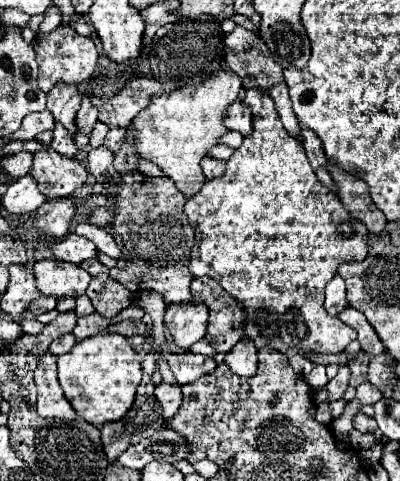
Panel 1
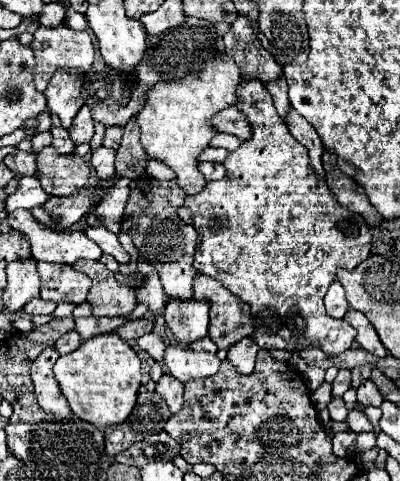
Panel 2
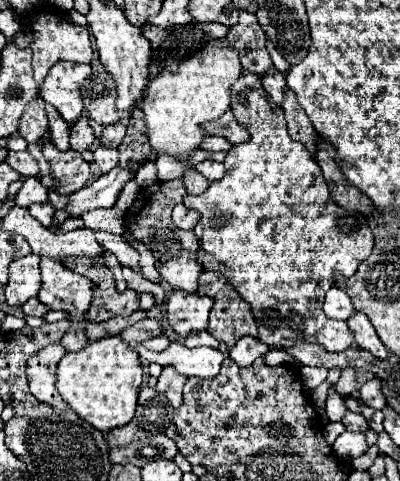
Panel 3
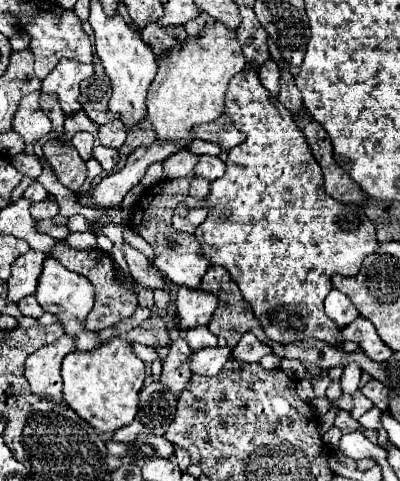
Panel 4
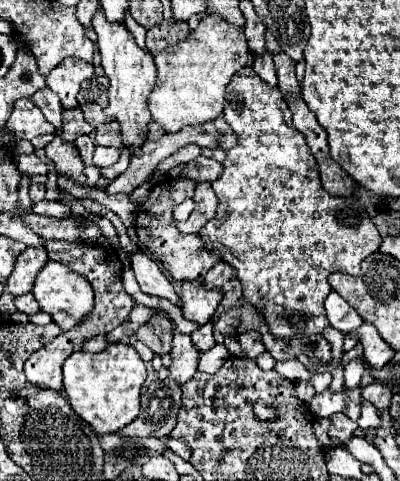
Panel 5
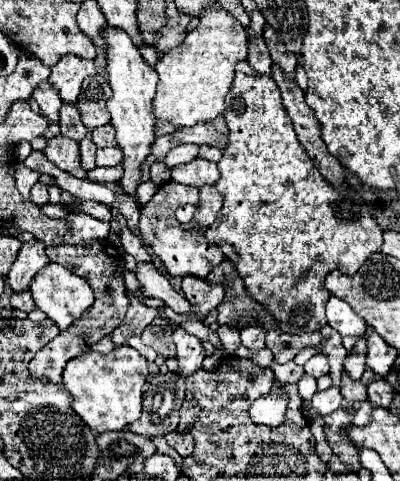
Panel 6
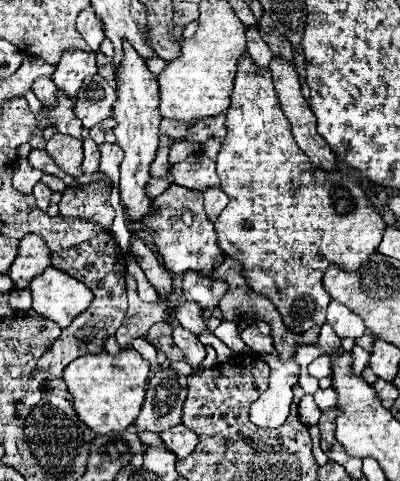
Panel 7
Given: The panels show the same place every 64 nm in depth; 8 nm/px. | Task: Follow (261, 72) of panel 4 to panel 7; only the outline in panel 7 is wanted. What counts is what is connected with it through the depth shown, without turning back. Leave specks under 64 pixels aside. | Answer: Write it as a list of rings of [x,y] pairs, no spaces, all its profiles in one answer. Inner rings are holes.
[[[248,28],[246,30],[246,42],[248,42],[248,54],[252,56],[254,64],[260,68],[268,68],[270,60],[272,60],[272,52],[268,48],[268,44],[262,40],[258,28]]]

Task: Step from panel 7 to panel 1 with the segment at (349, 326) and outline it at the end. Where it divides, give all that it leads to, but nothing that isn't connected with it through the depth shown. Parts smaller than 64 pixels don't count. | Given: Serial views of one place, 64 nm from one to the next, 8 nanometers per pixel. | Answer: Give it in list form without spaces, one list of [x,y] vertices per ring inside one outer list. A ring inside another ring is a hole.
[[[334,276],[328,286],[326,286],[326,300],[324,306],[330,316],[338,316],[346,306],[346,296],[344,296],[344,280],[340,276]]]

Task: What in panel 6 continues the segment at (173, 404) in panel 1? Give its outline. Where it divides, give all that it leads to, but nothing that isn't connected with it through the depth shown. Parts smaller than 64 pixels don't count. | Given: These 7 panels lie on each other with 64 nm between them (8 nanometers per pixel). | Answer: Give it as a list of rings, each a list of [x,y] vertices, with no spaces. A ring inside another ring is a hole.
[[[184,328],[174,330],[174,344],[178,348],[178,364],[180,364],[180,376],[190,376],[192,372],[202,368],[202,360],[206,358],[206,352],[202,348],[202,342],[188,334]]]

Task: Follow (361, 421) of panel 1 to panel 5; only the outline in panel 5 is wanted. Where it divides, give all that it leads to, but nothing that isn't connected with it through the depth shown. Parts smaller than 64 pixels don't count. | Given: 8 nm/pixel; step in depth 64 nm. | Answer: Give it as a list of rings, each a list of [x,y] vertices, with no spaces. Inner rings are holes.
[[[336,412],[330,416],[332,424],[328,428],[328,436],[332,440],[338,442],[338,446],[344,446],[352,436],[354,436],[354,430],[358,428],[358,424],[354,420],[350,420],[344,412]]]

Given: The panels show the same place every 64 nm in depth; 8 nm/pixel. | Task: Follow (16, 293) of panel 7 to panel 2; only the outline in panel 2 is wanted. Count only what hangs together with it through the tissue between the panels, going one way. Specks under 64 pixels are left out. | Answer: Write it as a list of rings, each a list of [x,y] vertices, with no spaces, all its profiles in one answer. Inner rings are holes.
[[[34,298],[34,300],[30,300],[30,302],[24,306],[24,312],[30,314],[30,316],[32,316],[32,314],[52,314],[54,308],[56,308],[56,304],[46,302],[46,300],[40,300],[40,298]]]

